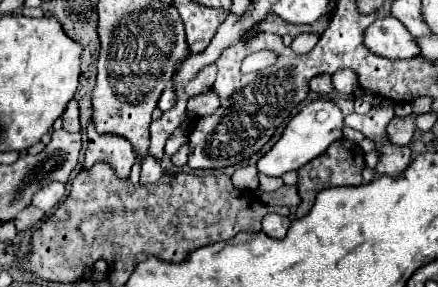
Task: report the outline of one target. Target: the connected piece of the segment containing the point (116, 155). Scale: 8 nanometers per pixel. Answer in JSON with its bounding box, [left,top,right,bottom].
[84,123,136,179]

